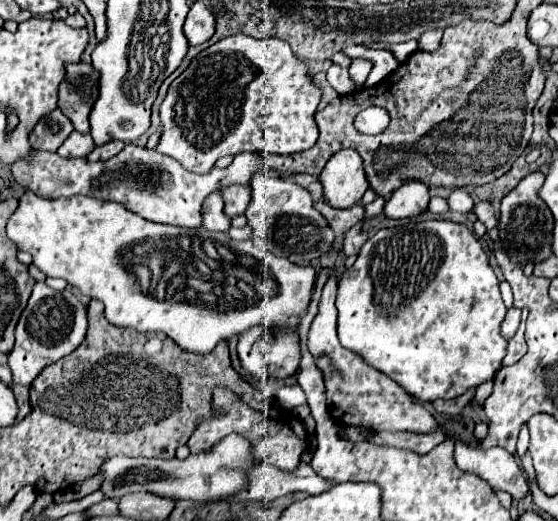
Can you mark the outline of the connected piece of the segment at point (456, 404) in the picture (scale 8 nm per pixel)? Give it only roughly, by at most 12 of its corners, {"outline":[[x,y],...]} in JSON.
{"outline":[[475,389],[457,399],[437,399],[433,407],[443,415],[459,415],[473,399]]}

